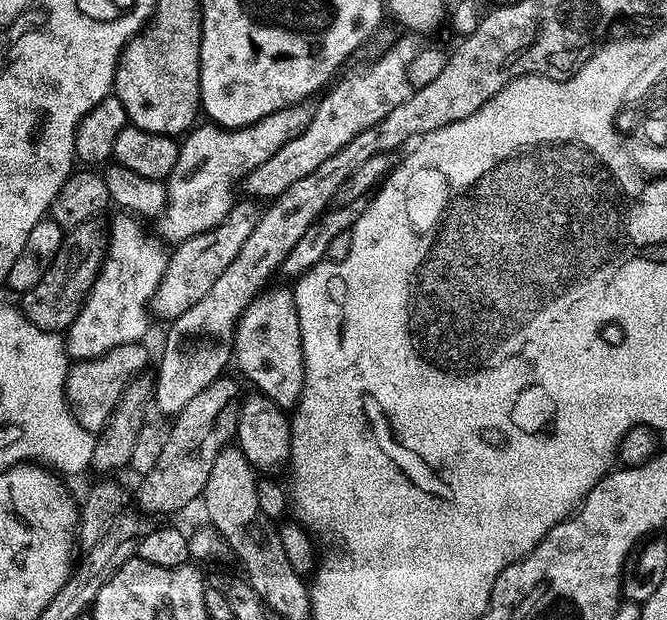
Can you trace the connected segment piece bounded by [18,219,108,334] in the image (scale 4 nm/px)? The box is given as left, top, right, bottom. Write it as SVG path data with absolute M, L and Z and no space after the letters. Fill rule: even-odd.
M99 219L82 222L82 226L65 231L64 241L46 274L38 278L38 286L19 297L18 307L24 317L34 326L47 332L67 333L68 327L78 318L84 305L84 299L100 273L104 264L104 254L108 251L108 228L100 225Z

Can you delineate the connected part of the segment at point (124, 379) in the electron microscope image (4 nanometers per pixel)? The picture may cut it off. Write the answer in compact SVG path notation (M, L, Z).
M143 343L122 344L111 348L92 360L76 360L69 367L64 382L64 396L68 399L68 409L72 416L86 430L99 433L110 418L114 406L120 400L124 387L138 376L148 362L148 352Z

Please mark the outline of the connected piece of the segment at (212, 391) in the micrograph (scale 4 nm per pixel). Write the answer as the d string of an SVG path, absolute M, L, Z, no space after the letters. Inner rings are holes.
M229 378L216 380L202 394L190 398L186 406L177 412L168 428L166 446L154 465L154 470L139 481L140 489L134 492L134 504L141 513L149 512L152 516L164 516L167 512L176 512L187 504L201 499L206 486L206 478L214 466L214 458L221 449L227 447L235 437L238 410L242 391Z

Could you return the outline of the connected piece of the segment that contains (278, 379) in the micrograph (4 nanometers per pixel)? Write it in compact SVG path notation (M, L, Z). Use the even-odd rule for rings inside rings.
M265 287L253 297L236 323L232 335L234 364L253 385L285 410L295 409L304 385L302 334L296 313L296 298L291 287Z

